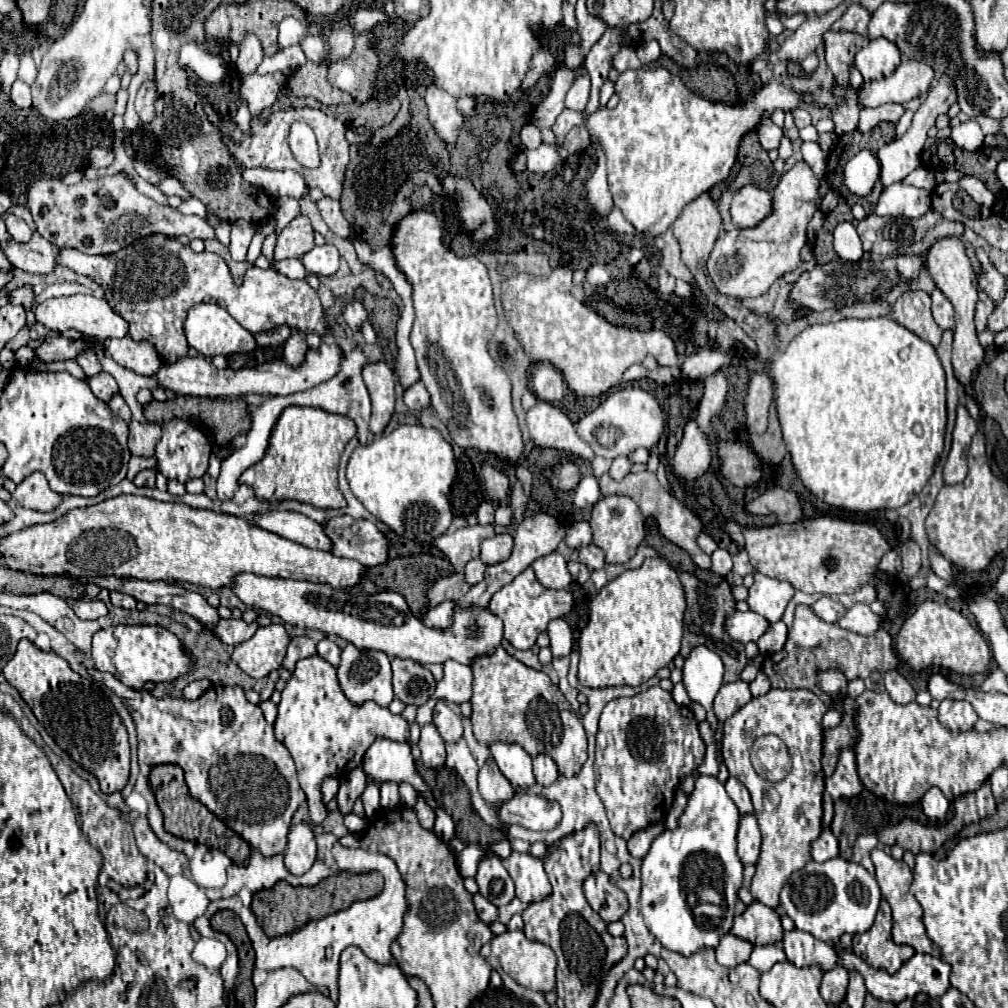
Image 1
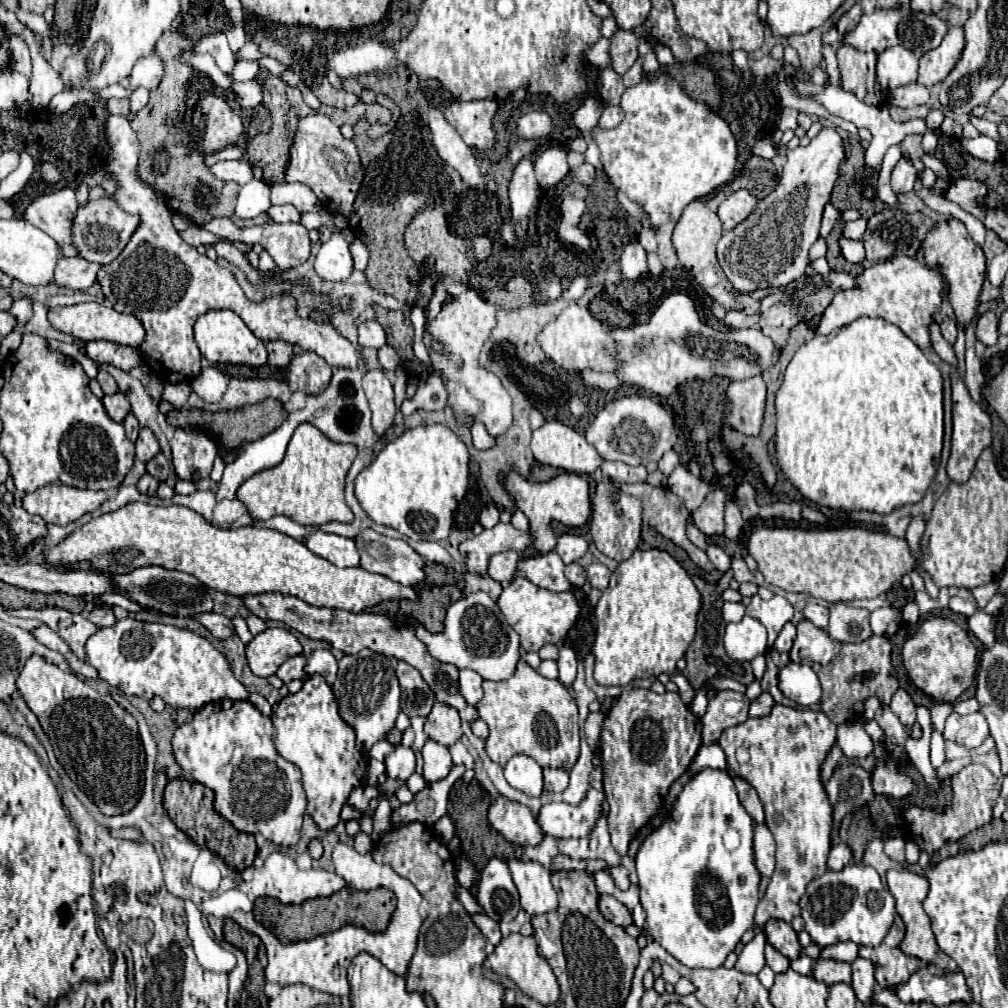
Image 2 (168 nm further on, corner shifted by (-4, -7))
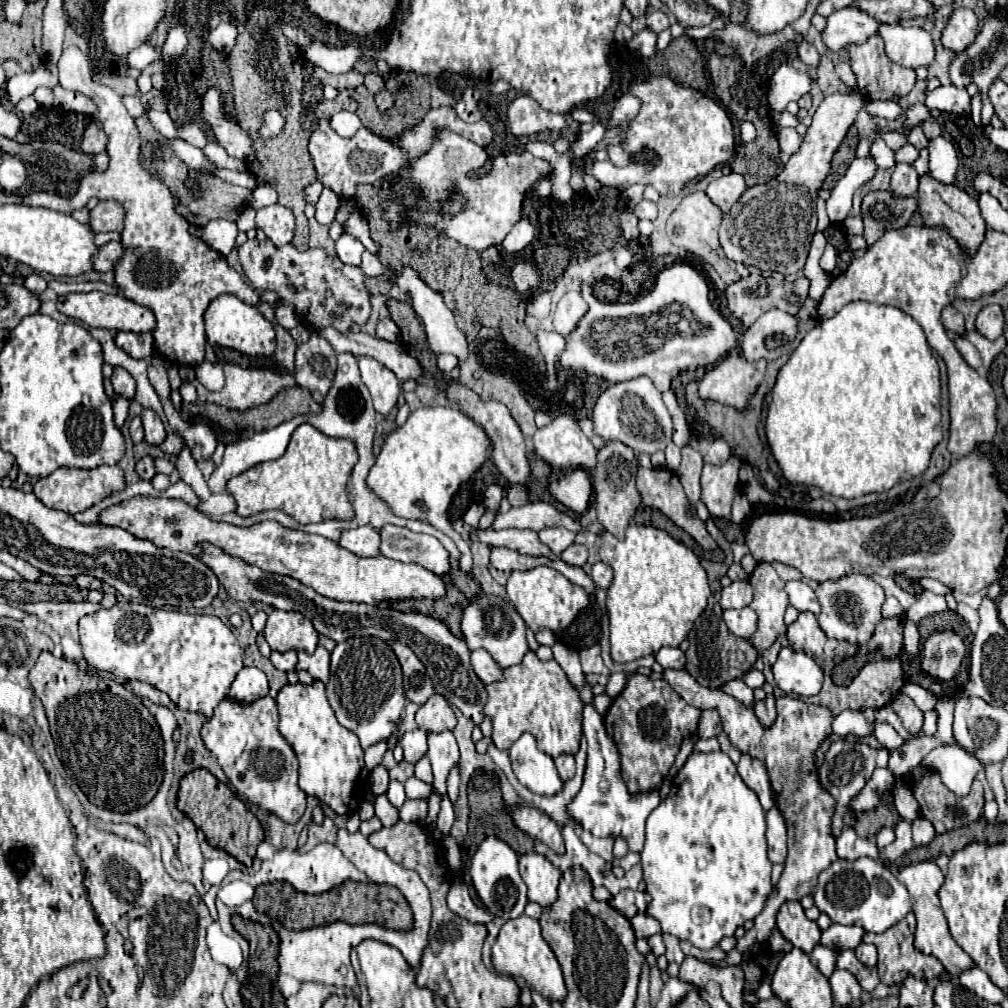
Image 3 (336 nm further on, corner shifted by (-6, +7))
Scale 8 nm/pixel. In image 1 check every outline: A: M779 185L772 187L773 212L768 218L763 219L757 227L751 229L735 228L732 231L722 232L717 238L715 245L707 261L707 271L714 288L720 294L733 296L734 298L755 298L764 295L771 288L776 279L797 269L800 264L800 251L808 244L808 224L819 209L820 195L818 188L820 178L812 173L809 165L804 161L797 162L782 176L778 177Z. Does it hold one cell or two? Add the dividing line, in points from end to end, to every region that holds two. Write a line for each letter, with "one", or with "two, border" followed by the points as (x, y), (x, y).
A: one

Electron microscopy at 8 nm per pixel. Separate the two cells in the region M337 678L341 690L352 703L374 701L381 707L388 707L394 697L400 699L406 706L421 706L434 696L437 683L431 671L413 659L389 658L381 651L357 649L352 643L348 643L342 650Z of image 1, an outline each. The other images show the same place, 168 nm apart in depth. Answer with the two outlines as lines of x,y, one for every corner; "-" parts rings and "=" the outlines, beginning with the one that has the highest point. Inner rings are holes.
348,643
341,653
337,678
341,684
341,690
352,703
360,704
365,701
374,701
381,707
388,707
394,699
390,658
381,651
357,649
352,643
=
390,658
394,697
405,705
421,706
434,696
437,681
426,666
413,659

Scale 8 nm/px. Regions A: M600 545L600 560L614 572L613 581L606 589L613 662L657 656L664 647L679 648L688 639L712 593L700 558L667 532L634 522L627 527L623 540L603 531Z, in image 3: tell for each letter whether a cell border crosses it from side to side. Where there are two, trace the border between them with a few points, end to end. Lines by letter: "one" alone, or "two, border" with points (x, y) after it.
A: one

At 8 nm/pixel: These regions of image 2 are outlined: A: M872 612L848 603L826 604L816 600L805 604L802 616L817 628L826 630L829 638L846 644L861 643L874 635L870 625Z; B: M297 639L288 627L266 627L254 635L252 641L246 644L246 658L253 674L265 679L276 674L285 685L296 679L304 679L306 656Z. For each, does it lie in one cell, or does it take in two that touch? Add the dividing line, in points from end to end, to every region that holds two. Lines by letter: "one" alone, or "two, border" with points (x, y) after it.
A: two, border (828, 604), (828, 617), (826, 629)
B: two, border (302, 653), (289, 657), (276, 670), (276, 673)

